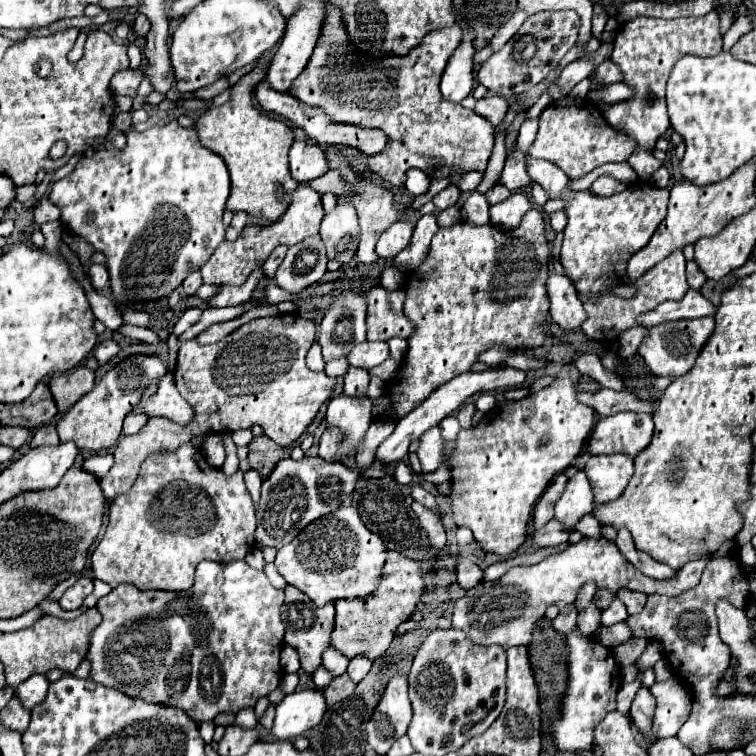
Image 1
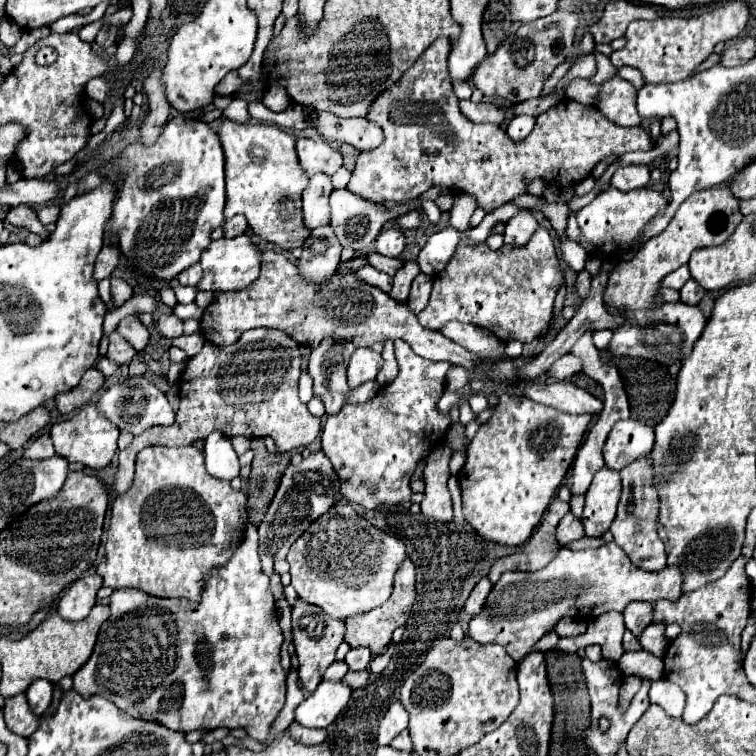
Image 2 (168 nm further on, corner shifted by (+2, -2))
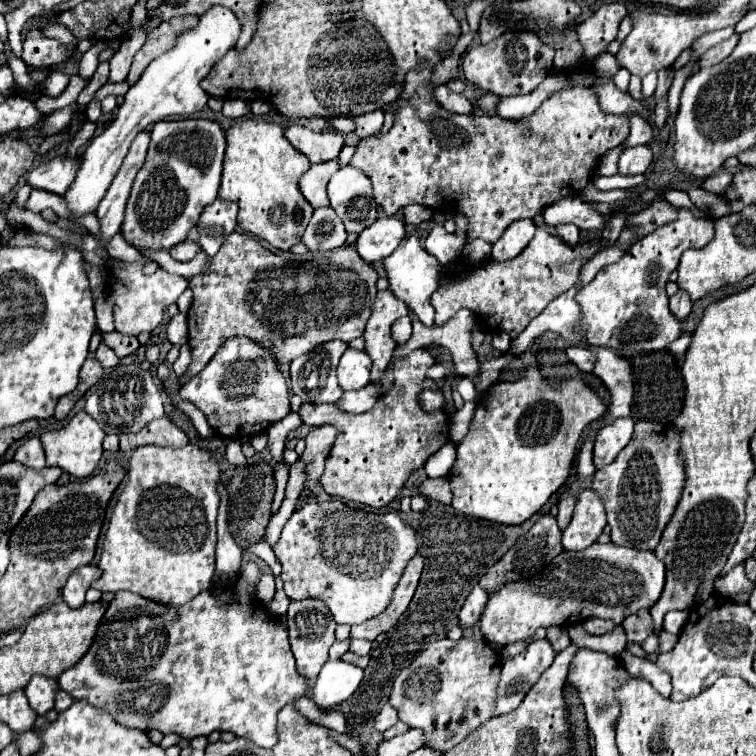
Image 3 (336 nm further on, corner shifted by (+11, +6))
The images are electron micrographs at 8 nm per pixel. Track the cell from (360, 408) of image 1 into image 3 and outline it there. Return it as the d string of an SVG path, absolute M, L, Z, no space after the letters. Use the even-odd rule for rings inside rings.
M341 340L325 342L291 362L291 390L303 402L335 404L343 390L337 384L337 364L347 344Z

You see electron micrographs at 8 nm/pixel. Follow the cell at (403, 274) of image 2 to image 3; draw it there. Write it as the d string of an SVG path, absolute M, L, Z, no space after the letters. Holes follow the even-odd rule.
M391 290L377 292L371 318L367 320L367 328L363 334L365 352L373 360L371 380L377 380L385 372L385 368L393 356L393 350L397 348L397 344L391 340L391 332L389 332L391 324L397 318L407 316L407 314L409 314L407 304L401 302L399 298L395 298Z

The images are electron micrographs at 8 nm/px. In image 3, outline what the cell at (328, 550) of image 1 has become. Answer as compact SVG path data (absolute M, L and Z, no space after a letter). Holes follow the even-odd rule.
M341 500L299 504L273 546L283 566L281 580L291 600L323 600L337 624L361 624L389 606L405 564L417 554L419 542L399 514L355 510Z

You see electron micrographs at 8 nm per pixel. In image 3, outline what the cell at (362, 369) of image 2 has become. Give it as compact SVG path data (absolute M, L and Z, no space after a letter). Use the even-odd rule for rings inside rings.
M347 348L343 354L339 366L337 366L337 380L343 390L359 390L371 382L369 378L371 370L371 360L369 356L361 350Z

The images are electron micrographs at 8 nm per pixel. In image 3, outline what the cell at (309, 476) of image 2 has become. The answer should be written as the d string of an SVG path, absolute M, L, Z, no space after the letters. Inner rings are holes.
M325 424L325 426L319 426L315 430L311 430L307 436L305 436L305 442L307 442L307 448L305 448L305 454L301 456L307 464L307 476L309 476L309 482L319 482L321 474L323 474L323 464L325 464L325 458L329 456L329 448L333 446L333 440L337 438L337 428L333 428L331 424Z

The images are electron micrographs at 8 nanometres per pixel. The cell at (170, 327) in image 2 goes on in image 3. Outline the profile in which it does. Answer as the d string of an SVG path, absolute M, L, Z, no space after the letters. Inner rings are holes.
M179 312L177 316L171 318L171 322L167 326L167 338L171 344L177 344L177 346L187 344L187 316L183 316Z

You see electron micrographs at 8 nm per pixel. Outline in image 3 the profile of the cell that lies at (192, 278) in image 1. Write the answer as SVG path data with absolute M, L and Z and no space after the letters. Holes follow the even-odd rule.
M181 242L171 248L171 256L179 262L189 262L189 260L193 260L193 256L197 256L197 248L199 248L199 244L195 244L195 242Z

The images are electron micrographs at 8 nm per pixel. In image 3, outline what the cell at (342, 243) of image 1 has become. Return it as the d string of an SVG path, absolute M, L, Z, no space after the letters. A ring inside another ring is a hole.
M353 166L339 168L331 178L327 192L331 208L339 214L347 232L359 234L377 220L377 204L365 172Z

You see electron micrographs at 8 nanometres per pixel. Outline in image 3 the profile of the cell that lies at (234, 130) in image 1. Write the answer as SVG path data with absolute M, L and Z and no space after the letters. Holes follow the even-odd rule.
M239 120L225 134L227 152L219 198L239 204L237 220L245 232L267 240L279 250L289 250L291 246L299 244L313 214L311 204L305 200L305 196L301 196L297 186L299 178L311 166L307 156L301 156L301 152L287 142L279 124Z

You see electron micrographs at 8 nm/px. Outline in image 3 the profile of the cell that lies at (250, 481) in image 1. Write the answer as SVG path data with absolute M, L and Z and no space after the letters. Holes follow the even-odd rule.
M247 562L241 566L239 578L229 590L205 590L181 608L153 604L133 592L117 592L99 624L89 652L79 664L59 676L61 690L75 700L87 700L95 708L111 712L111 716L127 728L143 732L155 728L165 736L177 734L185 740L209 736L215 730L233 732L263 748L273 748L277 744L279 710L307 696L309 680L299 676L295 668L287 628L267 612L265 616L255 616L259 604L247 596L247 590L259 582L259 576L259 566ZM123 694L133 694L133 714L129 702L121 700Z

